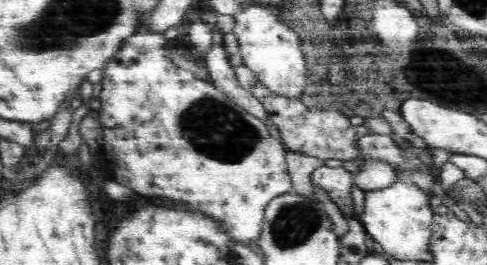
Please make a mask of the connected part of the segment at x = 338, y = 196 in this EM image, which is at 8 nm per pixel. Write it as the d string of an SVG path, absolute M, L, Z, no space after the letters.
M320 166L313 171L311 176L312 186L321 188L327 198L331 198L333 204L341 210L345 218L353 217L355 205L351 192L354 187L354 175L345 167Z

